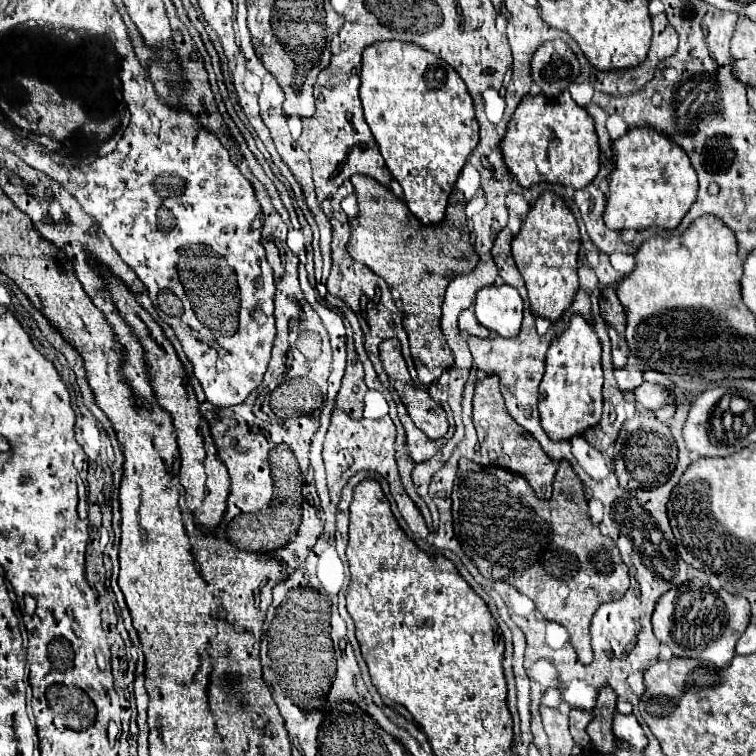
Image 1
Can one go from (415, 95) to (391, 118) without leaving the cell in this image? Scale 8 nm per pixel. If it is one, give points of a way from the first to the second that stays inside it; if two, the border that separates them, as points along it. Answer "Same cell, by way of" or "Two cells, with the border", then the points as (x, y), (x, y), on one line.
Same cell, by way of (401, 104)

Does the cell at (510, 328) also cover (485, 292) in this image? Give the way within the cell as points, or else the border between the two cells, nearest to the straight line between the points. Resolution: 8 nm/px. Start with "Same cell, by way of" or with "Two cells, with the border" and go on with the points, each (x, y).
Same cell, by way of (489, 307)

